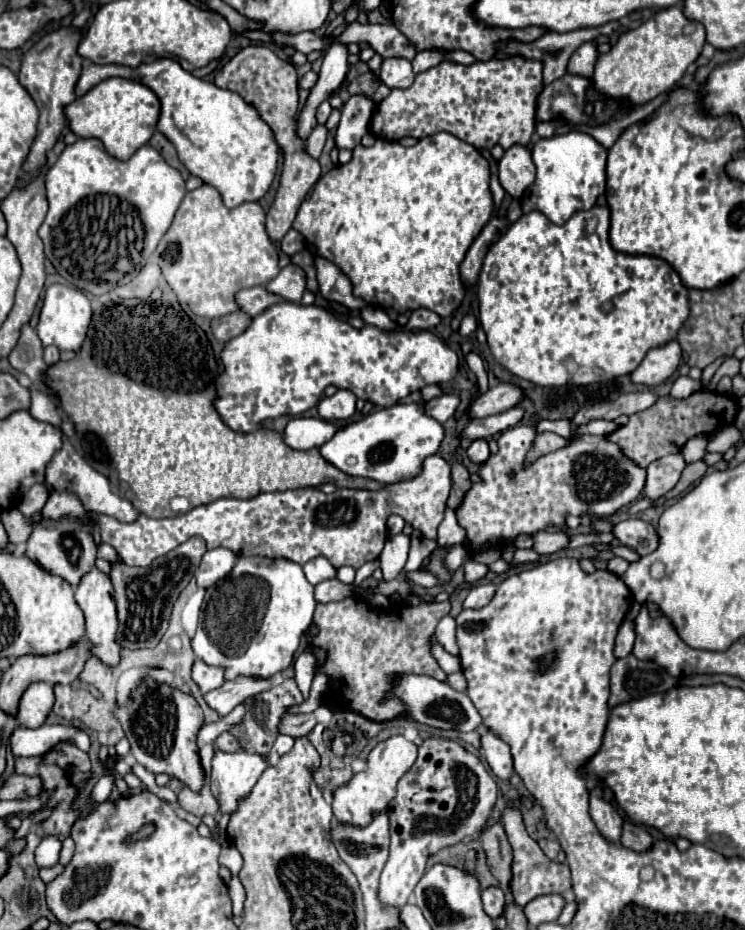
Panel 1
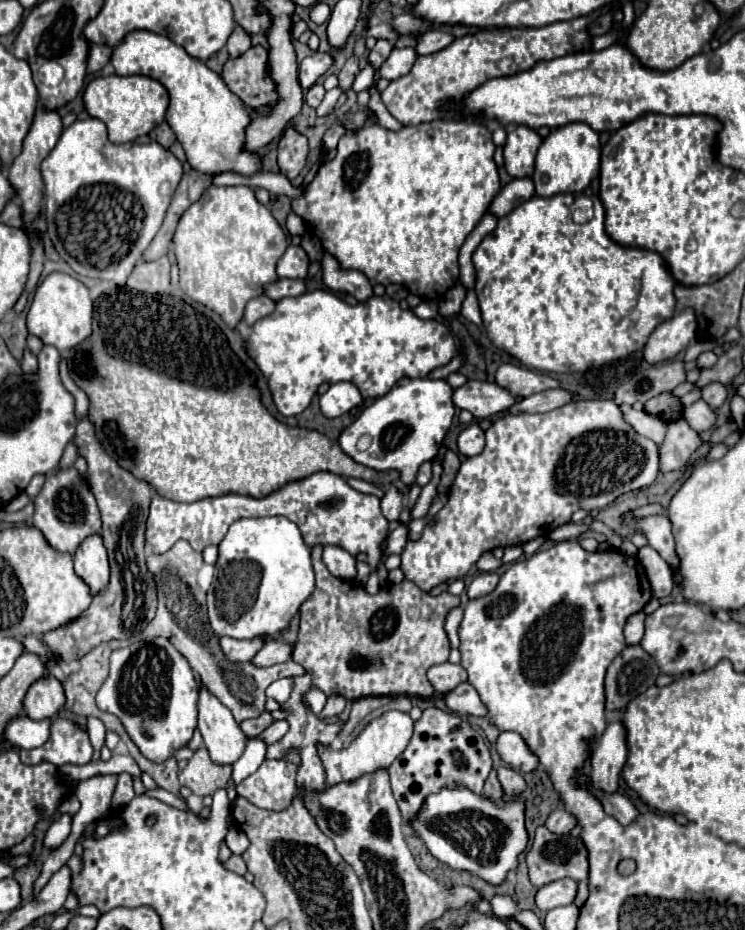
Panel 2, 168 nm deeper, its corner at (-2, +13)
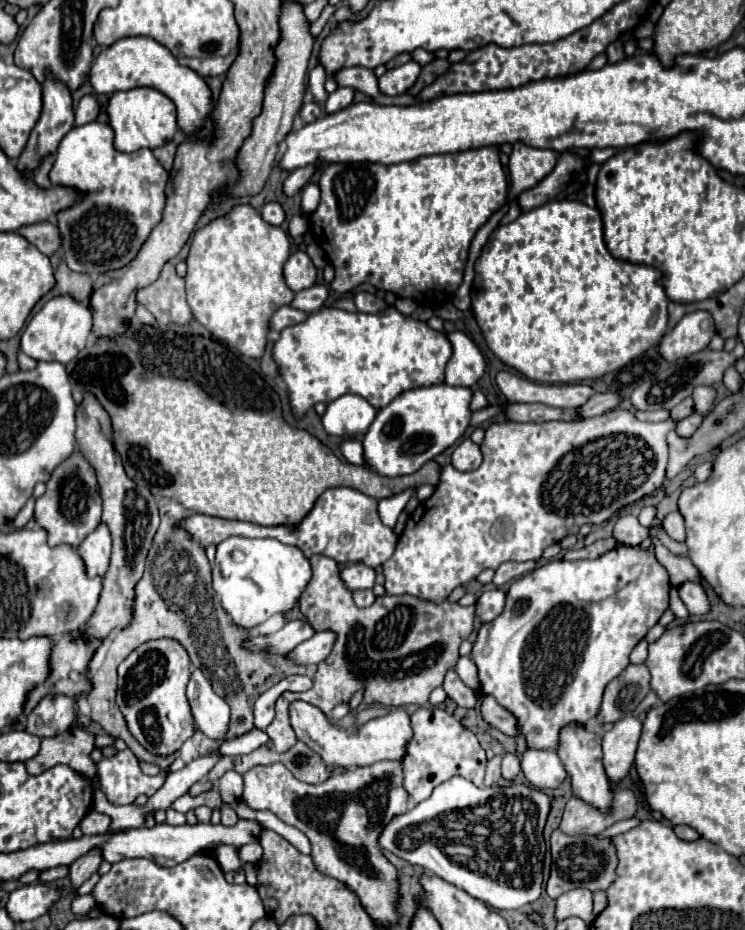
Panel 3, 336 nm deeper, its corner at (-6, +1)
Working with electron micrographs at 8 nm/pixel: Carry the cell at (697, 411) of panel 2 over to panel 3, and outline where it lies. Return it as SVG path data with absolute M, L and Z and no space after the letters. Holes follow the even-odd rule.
M698 386L698 388L694 390L692 398L694 398L694 402L696 402L696 412L698 412L700 416L706 416L706 414L708 414L708 410L712 408L714 396L716 396L716 392L714 392L710 386Z

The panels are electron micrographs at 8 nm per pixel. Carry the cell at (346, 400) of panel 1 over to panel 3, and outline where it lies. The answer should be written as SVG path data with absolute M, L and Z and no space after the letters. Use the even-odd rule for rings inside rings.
M344 394L326 406L322 424L324 430L332 436L352 438L360 434L364 436L374 416L376 408L372 408L364 398L356 394Z

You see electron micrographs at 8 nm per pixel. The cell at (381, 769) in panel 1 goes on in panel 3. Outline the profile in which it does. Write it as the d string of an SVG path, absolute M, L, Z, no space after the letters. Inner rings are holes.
M294 702L290 704L290 722L298 740L302 740L308 748L312 748L326 766L340 768L340 770L372 766L382 760L400 762L404 758L406 744L412 738L410 716L402 708L394 708L390 714L382 718L374 718L364 726L360 726L356 732L350 732L330 724L328 718L320 710L316 710L316 706L308 702Z

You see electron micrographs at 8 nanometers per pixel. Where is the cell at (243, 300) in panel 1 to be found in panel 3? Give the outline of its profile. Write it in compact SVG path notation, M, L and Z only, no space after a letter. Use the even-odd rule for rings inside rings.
M310 286L306 290L300 290L294 294L294 300L290 302L292 308L296 310L302 310L302 312L316 312L322 308L326 300L326 286Z

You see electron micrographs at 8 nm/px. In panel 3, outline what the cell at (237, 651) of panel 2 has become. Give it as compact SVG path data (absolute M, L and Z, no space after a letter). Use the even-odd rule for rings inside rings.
M292 620L282 630L274 634L252 634L242 642L244 650L250 652L268 652L268 654L288 654L294 650L300 642L308 640L314 634L314 630L308 626L308 622Z

